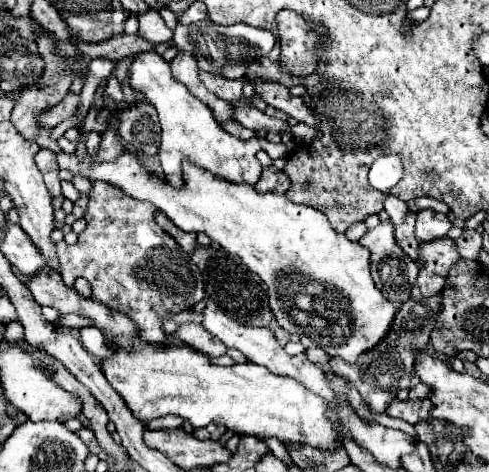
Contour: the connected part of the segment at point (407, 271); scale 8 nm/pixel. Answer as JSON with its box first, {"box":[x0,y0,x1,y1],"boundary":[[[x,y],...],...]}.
{"box":[358,219,418,305],"boundary":[[[390,219],[380,221],[380,225],[370,229],[358,243],[370,251],[370,271],[372,271],[376,287],[384,293],[384,297],[390,297],[390,301],[394,301],[398,305],[408,301],[410,299],[410,287],[414,285],[416,275],[418,275],[418,265],[396,243],[394,223]]]}

